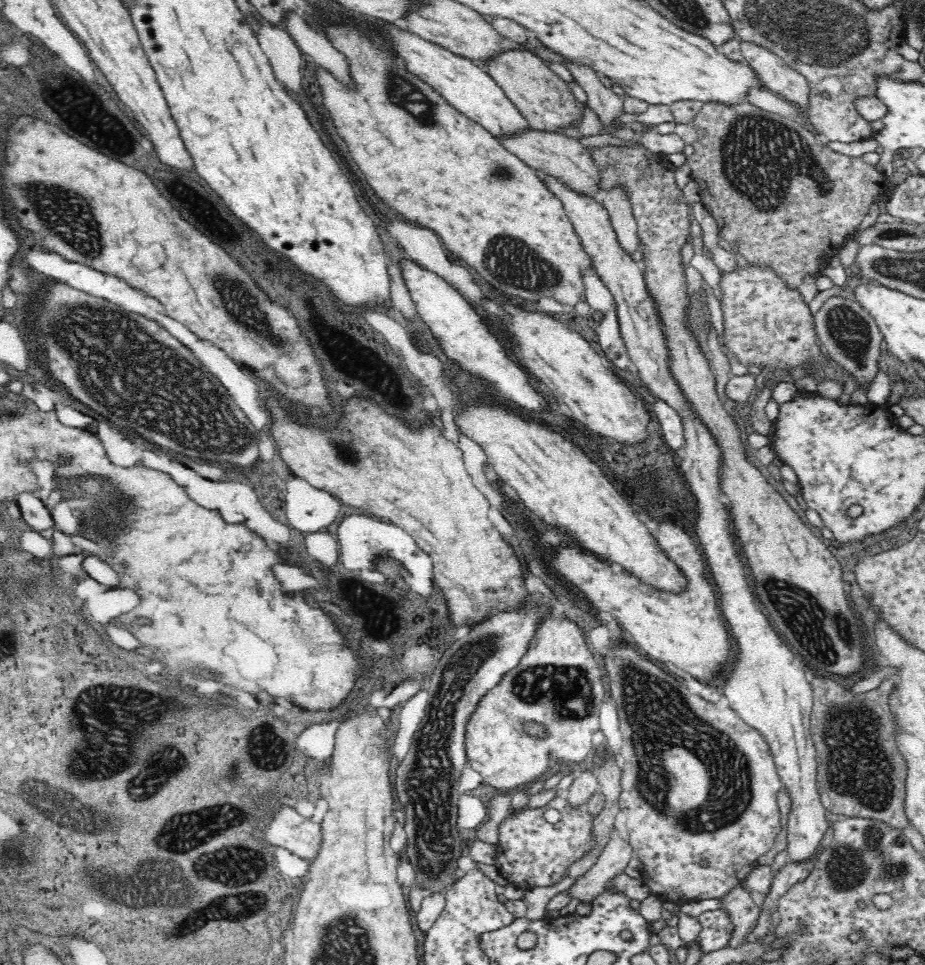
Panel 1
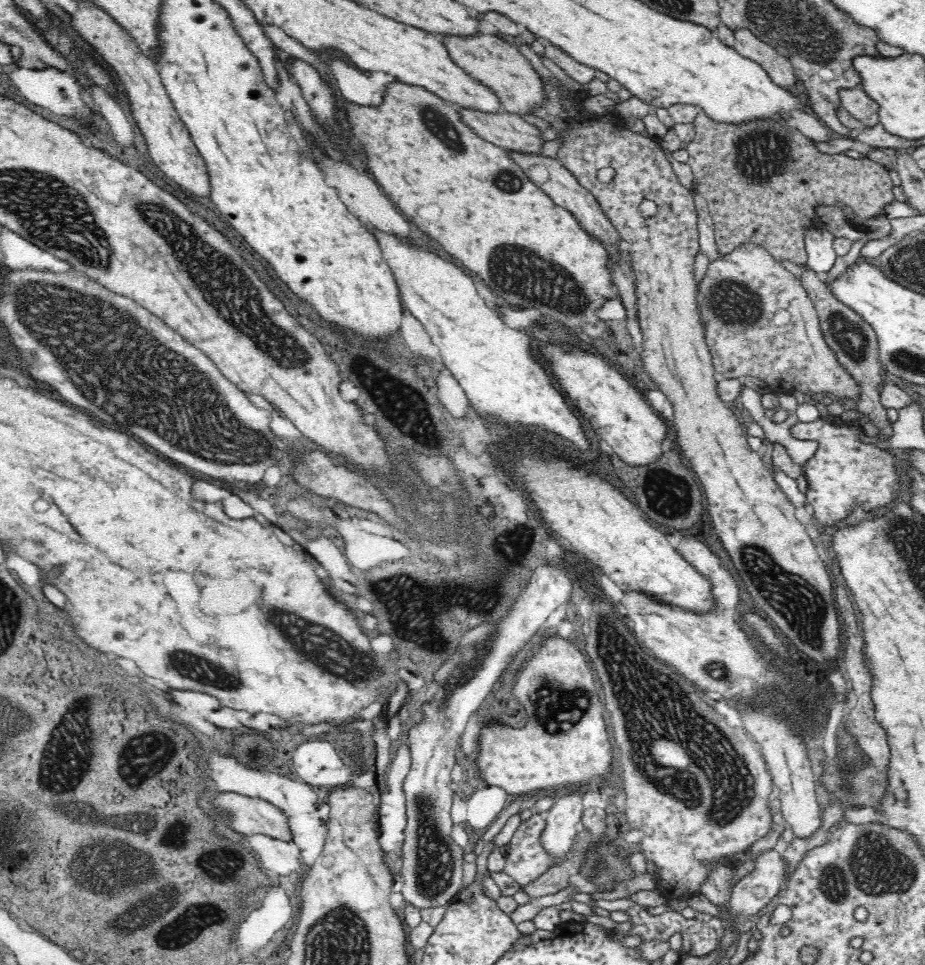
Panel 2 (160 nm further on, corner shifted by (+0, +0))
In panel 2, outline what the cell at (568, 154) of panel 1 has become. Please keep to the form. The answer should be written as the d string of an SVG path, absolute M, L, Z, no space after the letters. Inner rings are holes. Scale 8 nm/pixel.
M458 108L464 122L486 142L491 142L509 152L542 155L548 144L544 134L536 126L529 124L520 116L508 112L500 114L481 114Z

